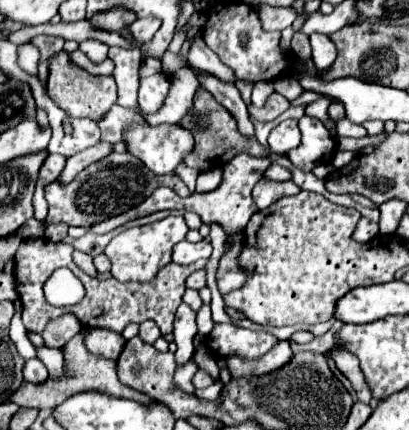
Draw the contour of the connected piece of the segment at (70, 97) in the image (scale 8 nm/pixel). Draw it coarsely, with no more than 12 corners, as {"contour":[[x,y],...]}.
{"contour":[[60,51],[48,95],[70,117],[100,121],[116,101],[110,75],[96,77]]}

